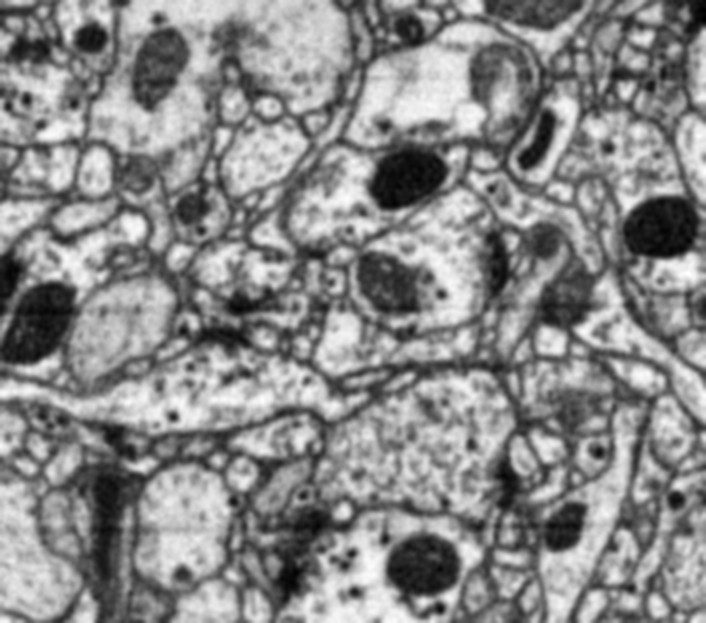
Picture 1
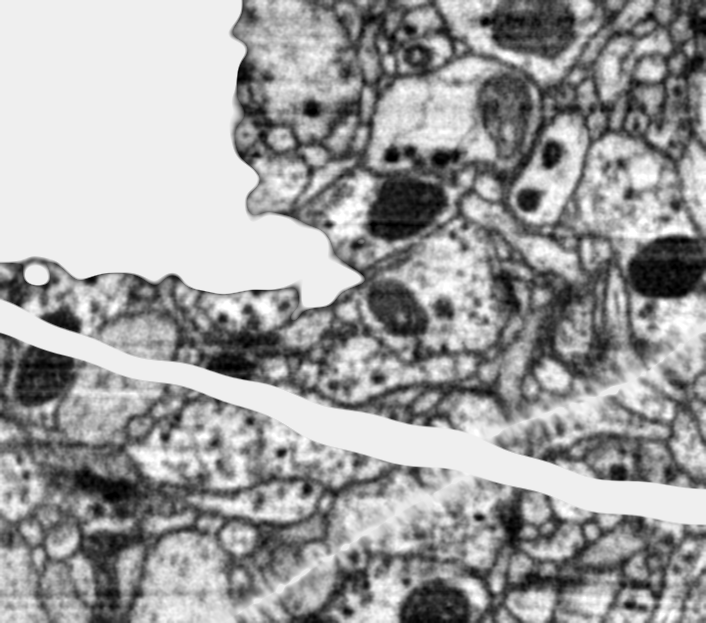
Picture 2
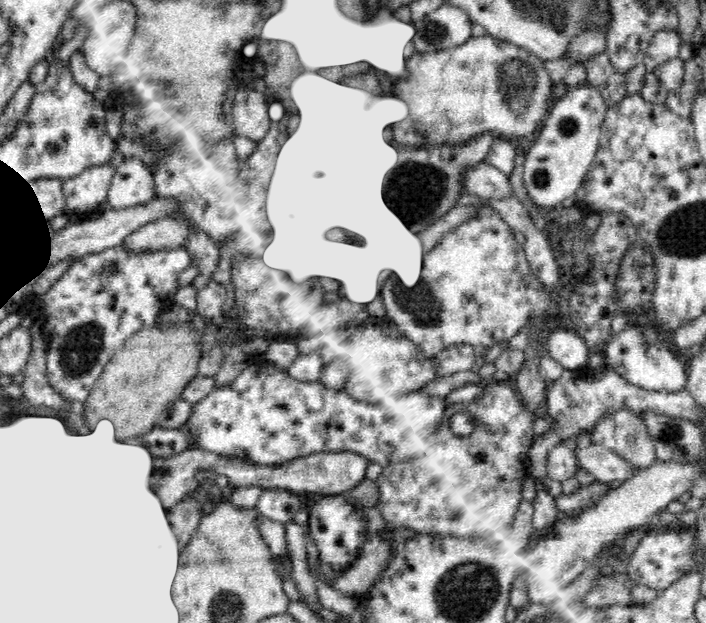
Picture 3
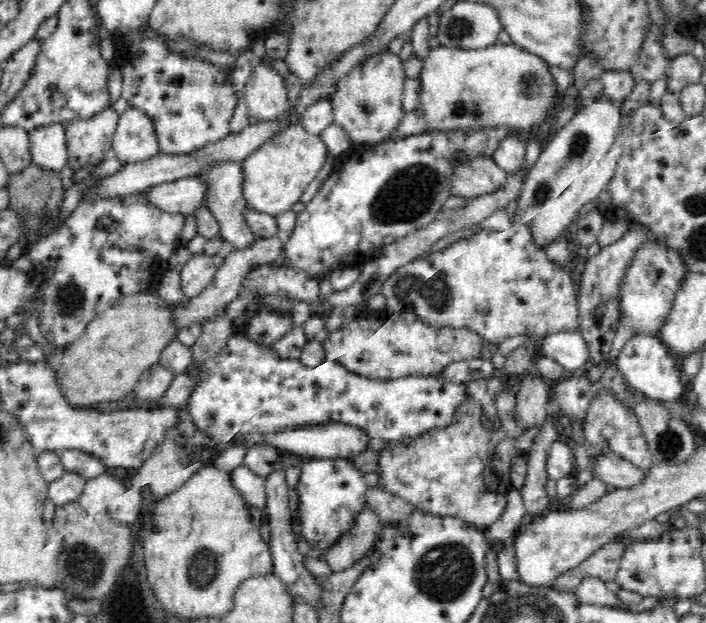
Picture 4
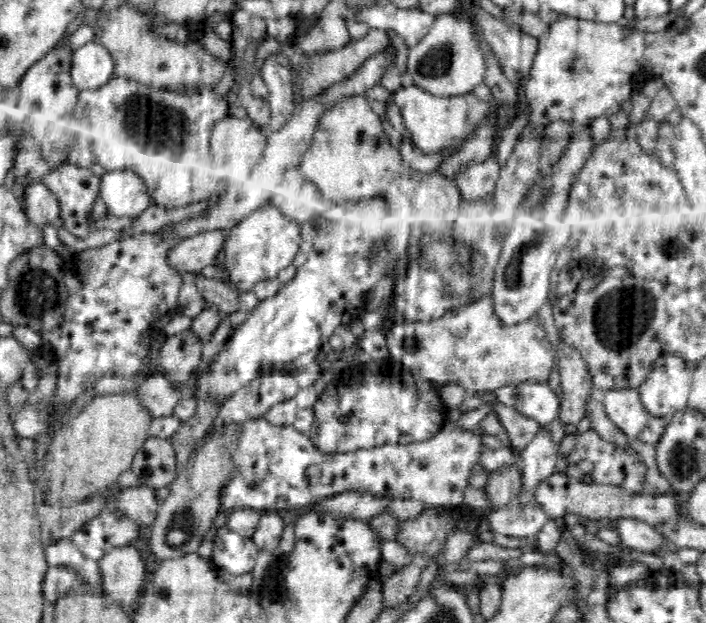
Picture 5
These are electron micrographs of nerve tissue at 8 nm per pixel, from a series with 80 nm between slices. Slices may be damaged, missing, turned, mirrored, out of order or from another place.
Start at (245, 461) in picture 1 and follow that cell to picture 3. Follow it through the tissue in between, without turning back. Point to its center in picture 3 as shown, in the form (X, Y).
(279, 505)

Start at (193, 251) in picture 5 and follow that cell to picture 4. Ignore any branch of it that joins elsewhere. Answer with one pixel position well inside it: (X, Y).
(183, 197)

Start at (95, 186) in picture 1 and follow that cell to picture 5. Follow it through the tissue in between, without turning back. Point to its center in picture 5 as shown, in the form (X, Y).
(126, 194)

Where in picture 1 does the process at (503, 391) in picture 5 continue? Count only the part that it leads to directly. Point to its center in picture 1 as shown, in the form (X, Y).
(552, 340)

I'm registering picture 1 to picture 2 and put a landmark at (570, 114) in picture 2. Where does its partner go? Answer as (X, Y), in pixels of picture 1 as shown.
(564, 87)

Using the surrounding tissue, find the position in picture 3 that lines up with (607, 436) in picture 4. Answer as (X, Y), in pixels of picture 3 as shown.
(608, 437)

